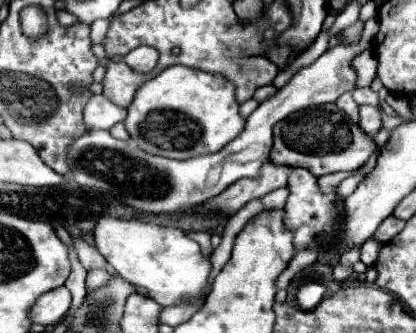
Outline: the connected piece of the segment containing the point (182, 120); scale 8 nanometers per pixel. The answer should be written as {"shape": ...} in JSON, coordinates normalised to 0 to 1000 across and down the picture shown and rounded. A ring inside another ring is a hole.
{"shape":[[[409,198],[346,246],[298,360],[313,414],[356,462],[447,480],[481,462],[534,450],[558,414],[587,390],[587,354],[572,342],[563,258],[529,222],[481,216],[452,198]],[[409,432],[413,444],[394,444]]]}

